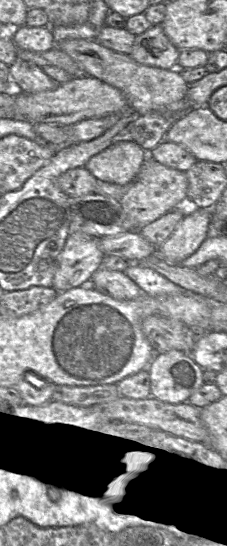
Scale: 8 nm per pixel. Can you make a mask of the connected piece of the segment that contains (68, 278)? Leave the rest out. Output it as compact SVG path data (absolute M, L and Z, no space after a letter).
M81 232L71 233L60 254L52 288L57 293L79 288L82 283L90 281L104 256L98 239Z

